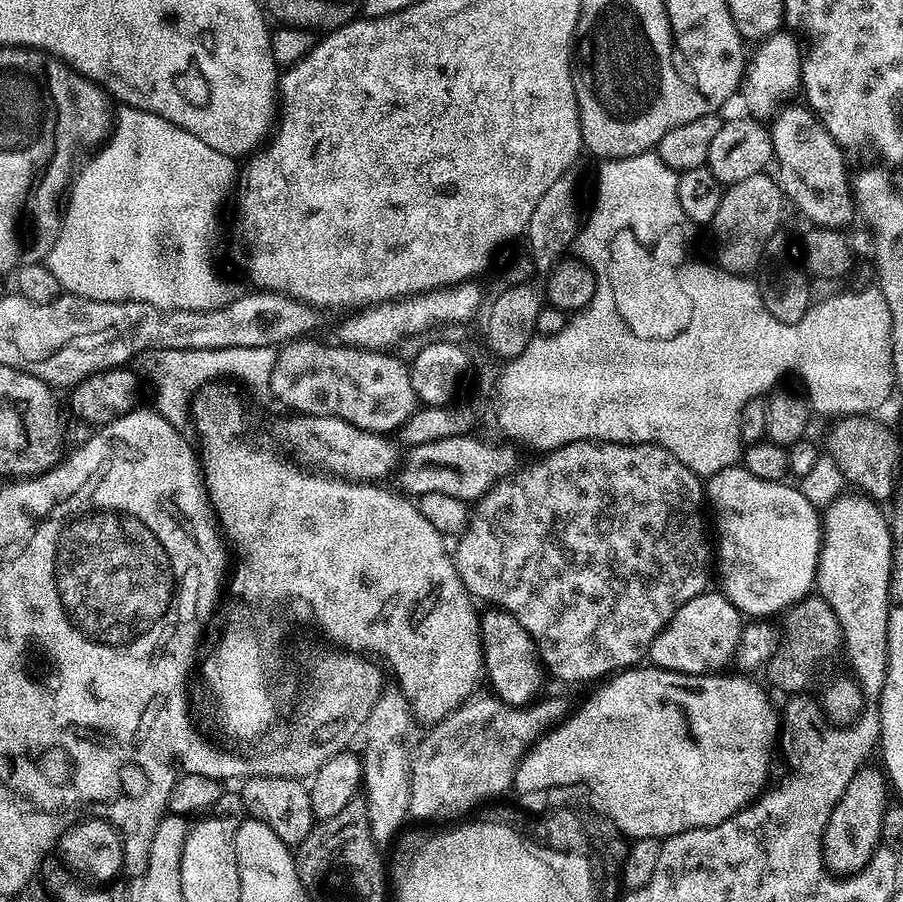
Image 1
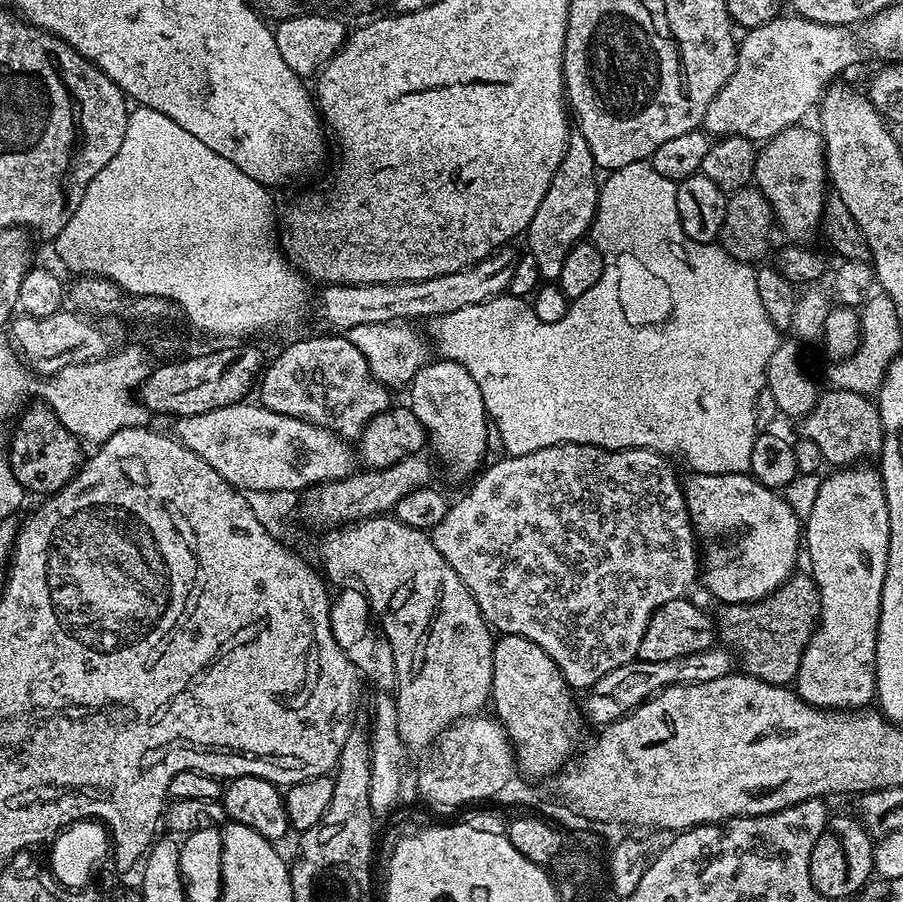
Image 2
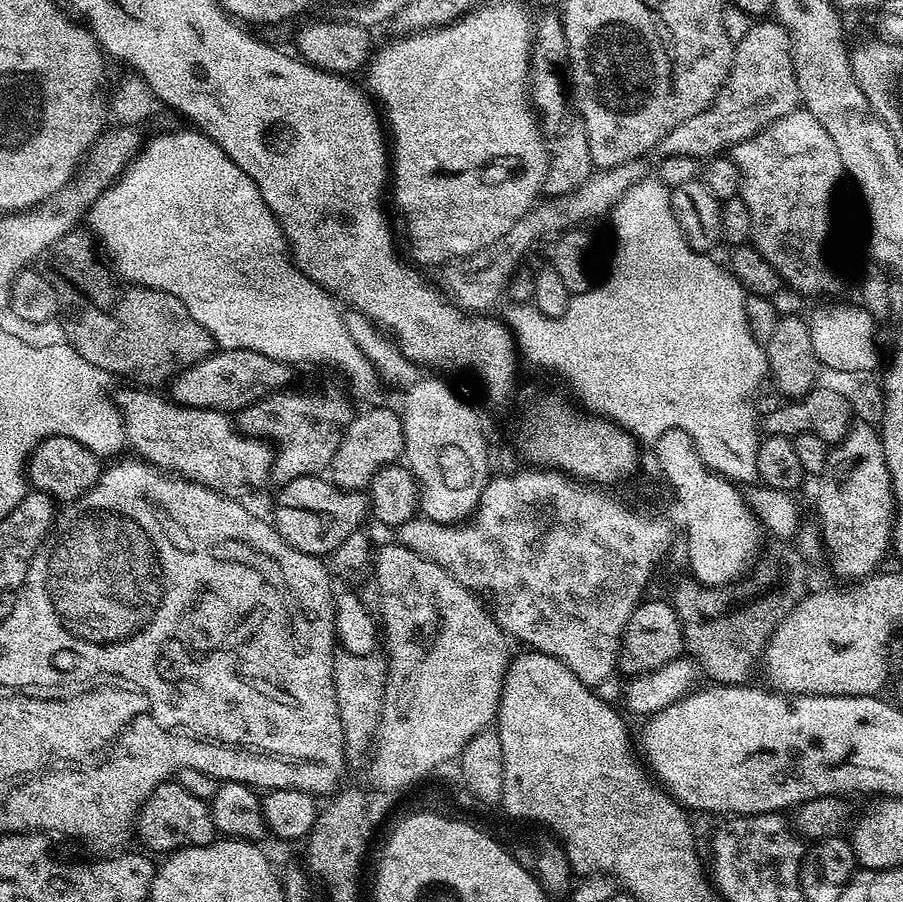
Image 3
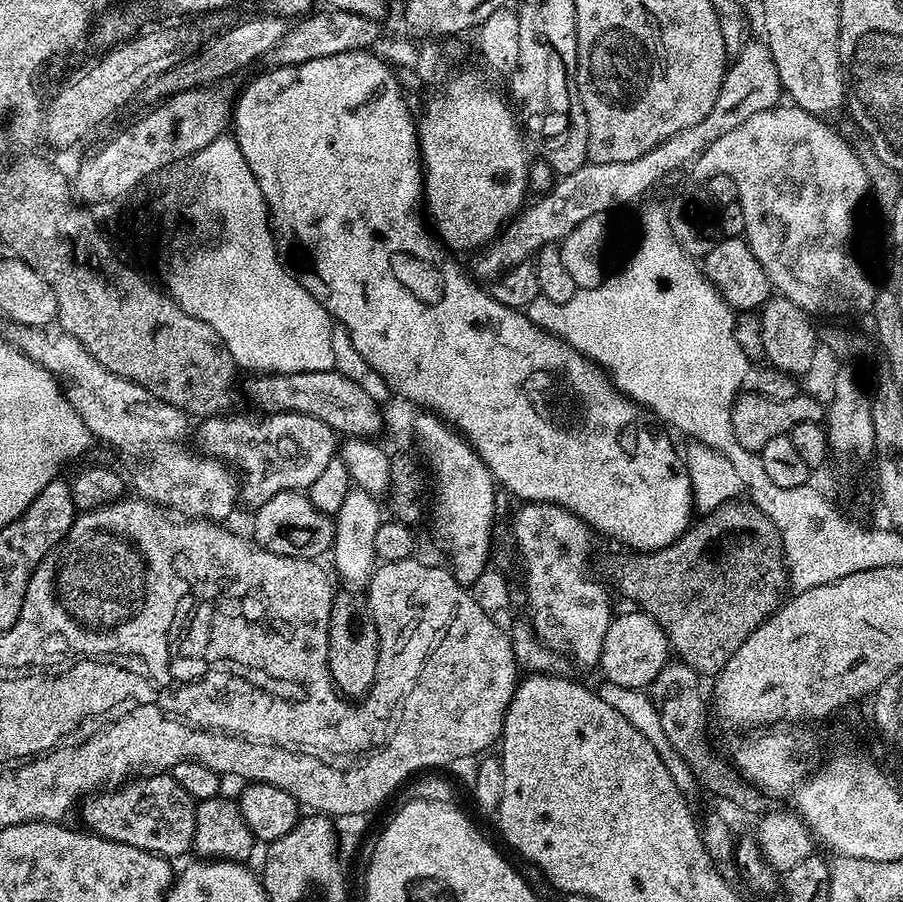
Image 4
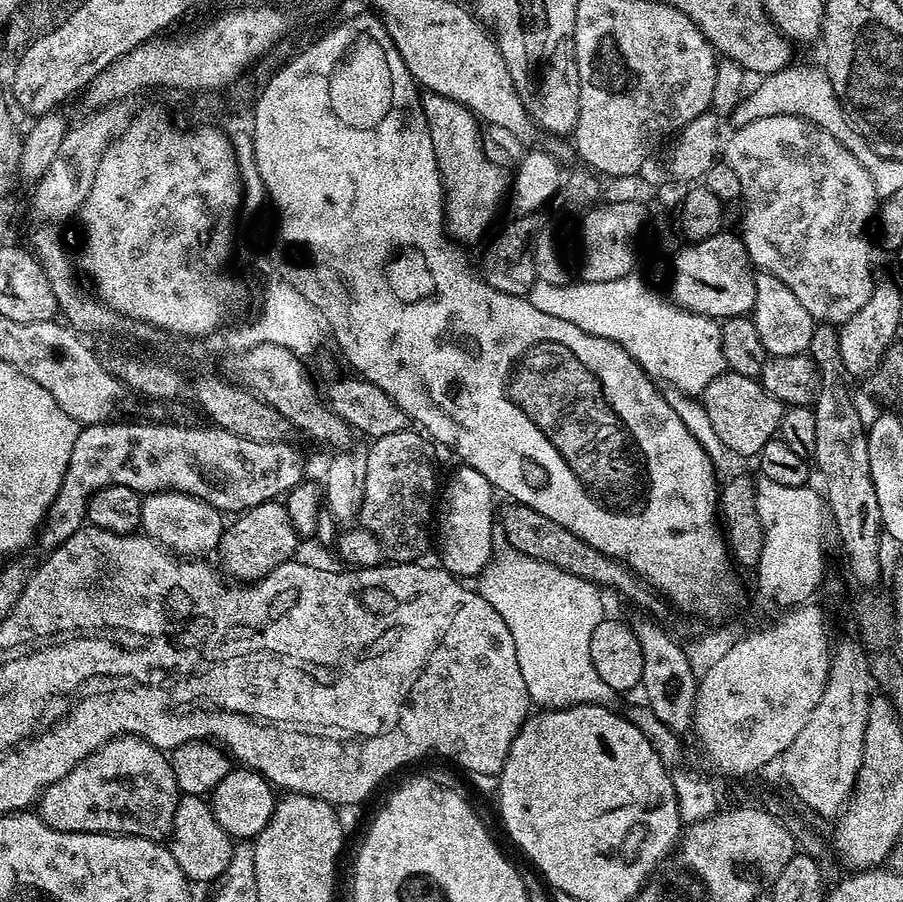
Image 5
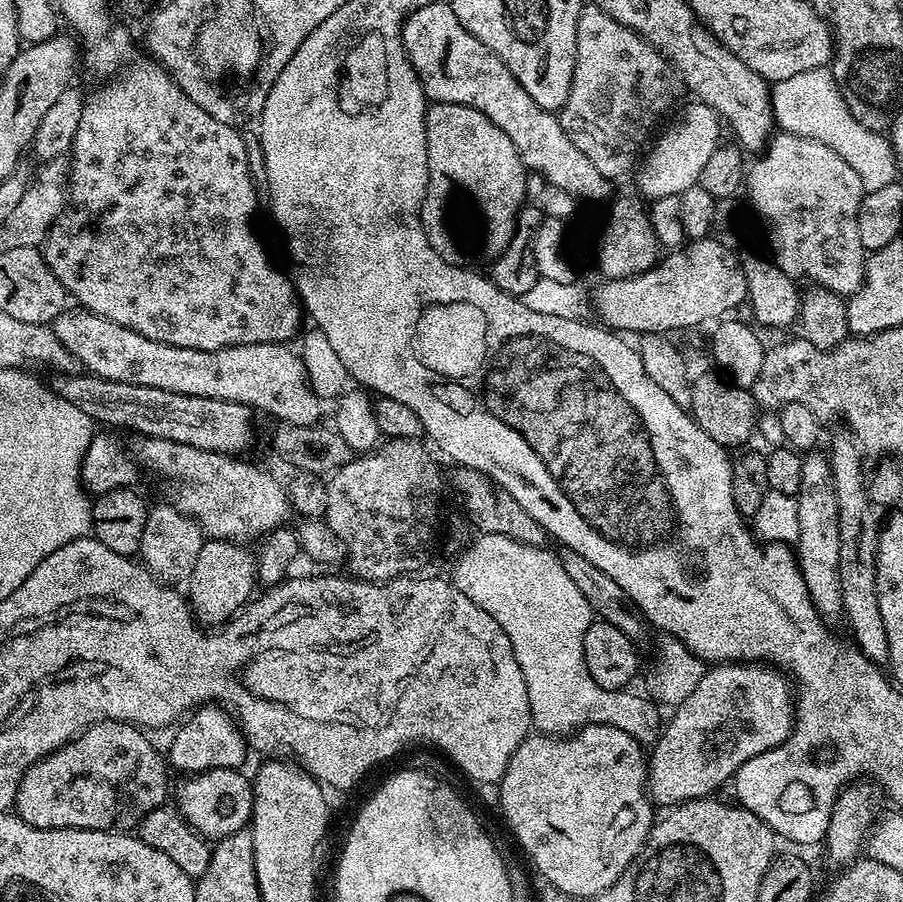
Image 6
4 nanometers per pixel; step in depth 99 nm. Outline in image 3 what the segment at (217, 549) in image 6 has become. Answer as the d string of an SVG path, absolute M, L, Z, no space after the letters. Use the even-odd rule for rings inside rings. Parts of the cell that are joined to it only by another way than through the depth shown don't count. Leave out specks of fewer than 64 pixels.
M320 474L294 478L277 492L280 493L276 496L276 532L302 554L331 557L350 534L361 531L360 523L370 516L370 500L364 492L342 490Z

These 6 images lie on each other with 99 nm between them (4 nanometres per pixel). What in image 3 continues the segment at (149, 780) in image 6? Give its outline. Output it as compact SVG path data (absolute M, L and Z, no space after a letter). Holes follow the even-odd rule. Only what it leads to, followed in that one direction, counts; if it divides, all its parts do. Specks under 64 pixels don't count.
M165 782L153 790L147 802L140 807L140 815L134 821L134 832L140 835L145 849L153 848L159 854L175 852L178 848L206 846L218 836L209 801L194 798L194 794L182 790L182 786L174 782Z

